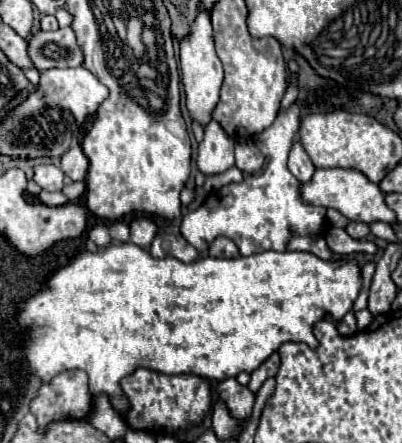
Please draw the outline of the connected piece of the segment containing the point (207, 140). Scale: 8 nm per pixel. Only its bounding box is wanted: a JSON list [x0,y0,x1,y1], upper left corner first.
[197,121,235,175]

